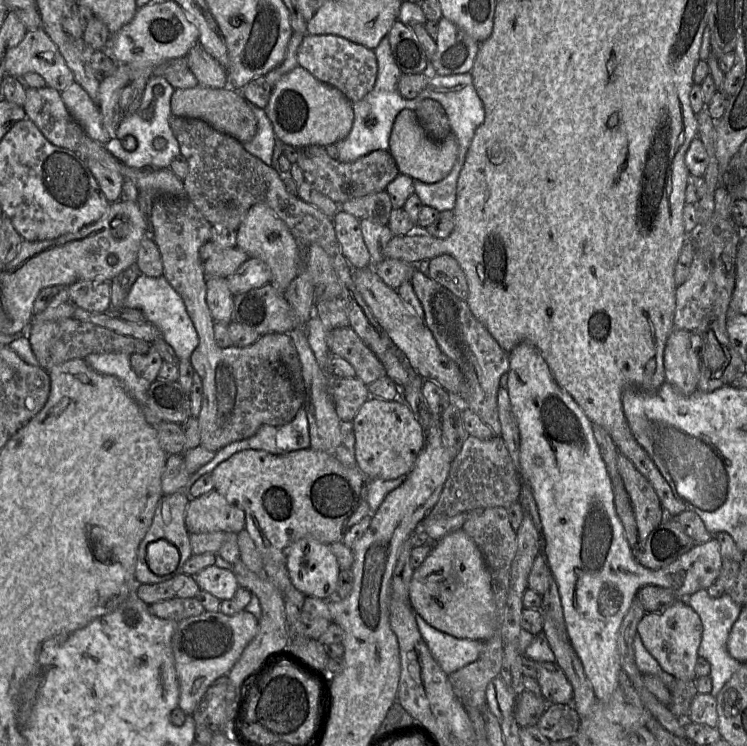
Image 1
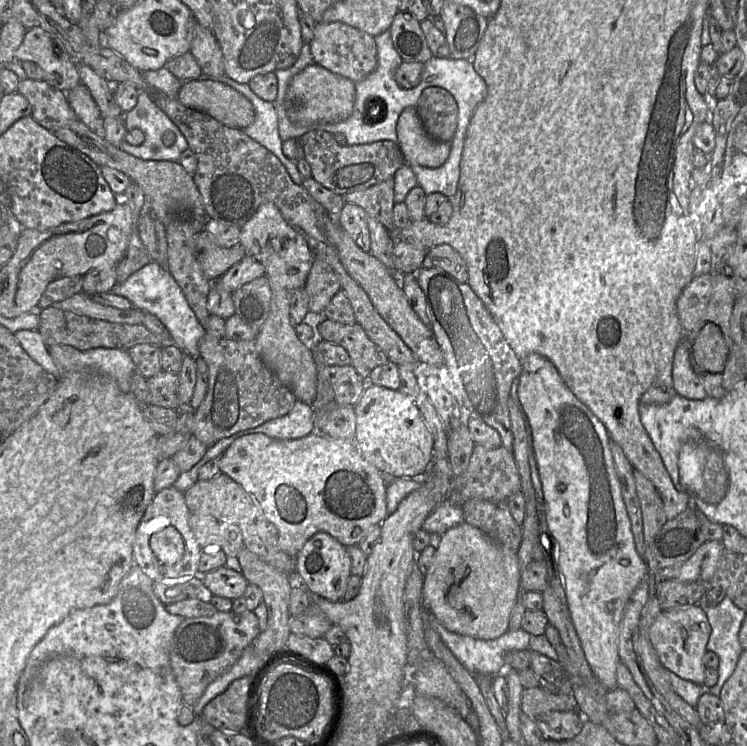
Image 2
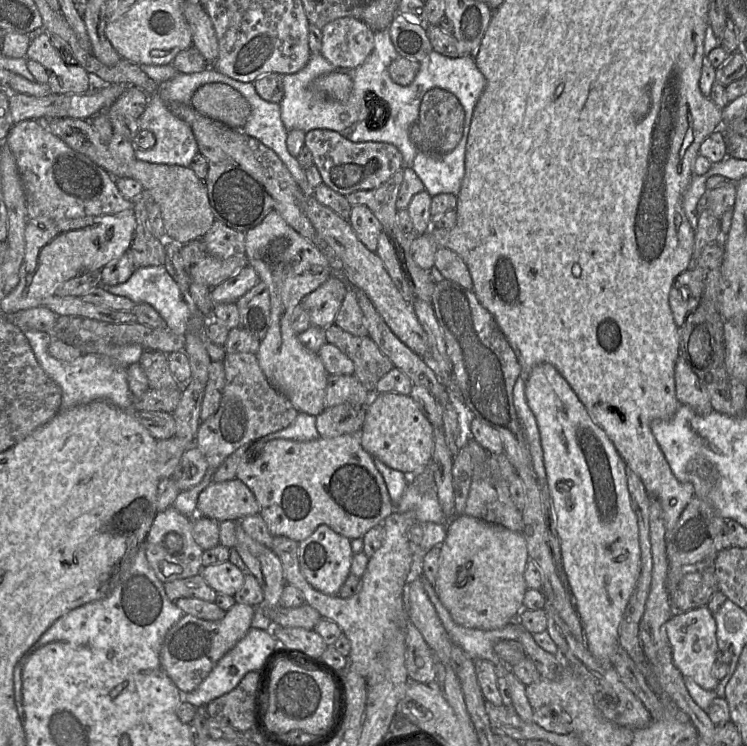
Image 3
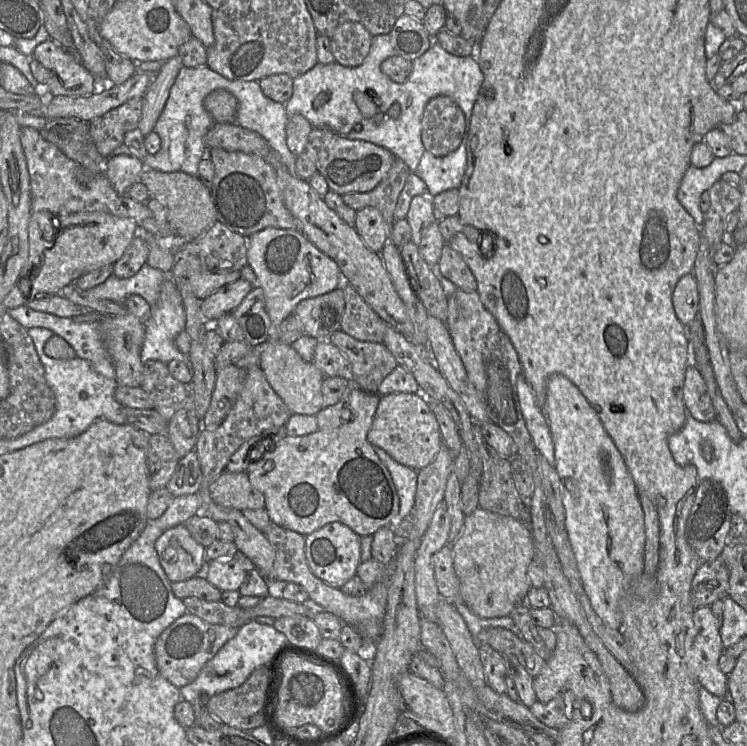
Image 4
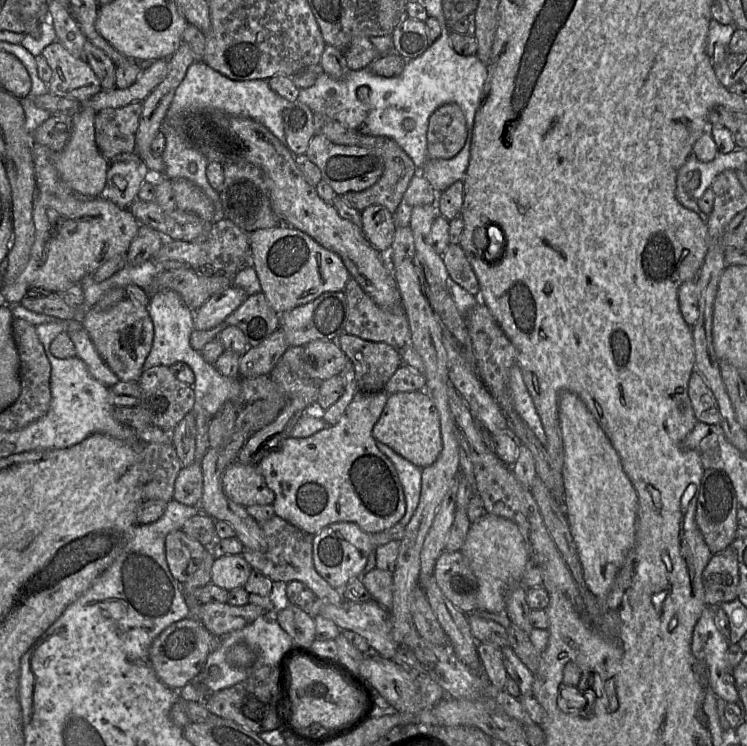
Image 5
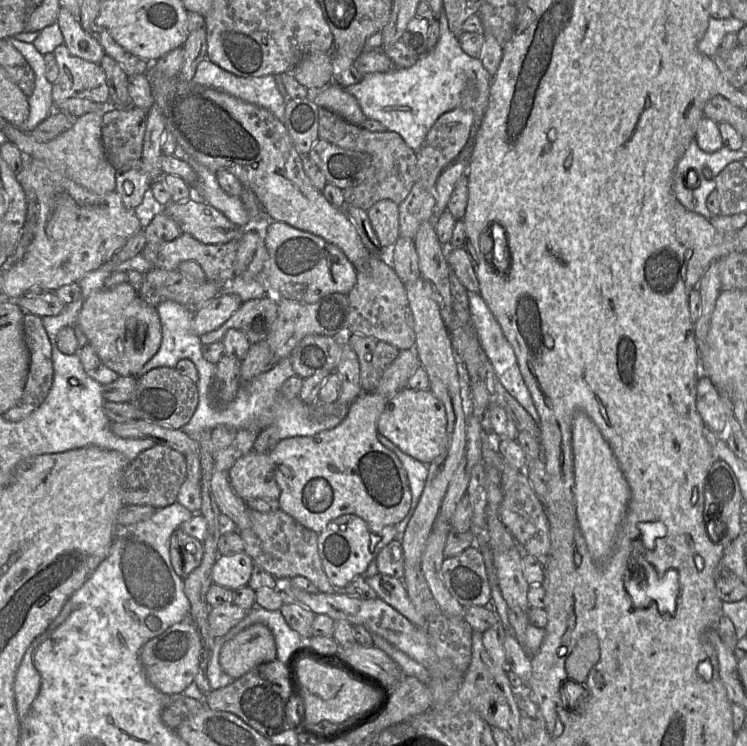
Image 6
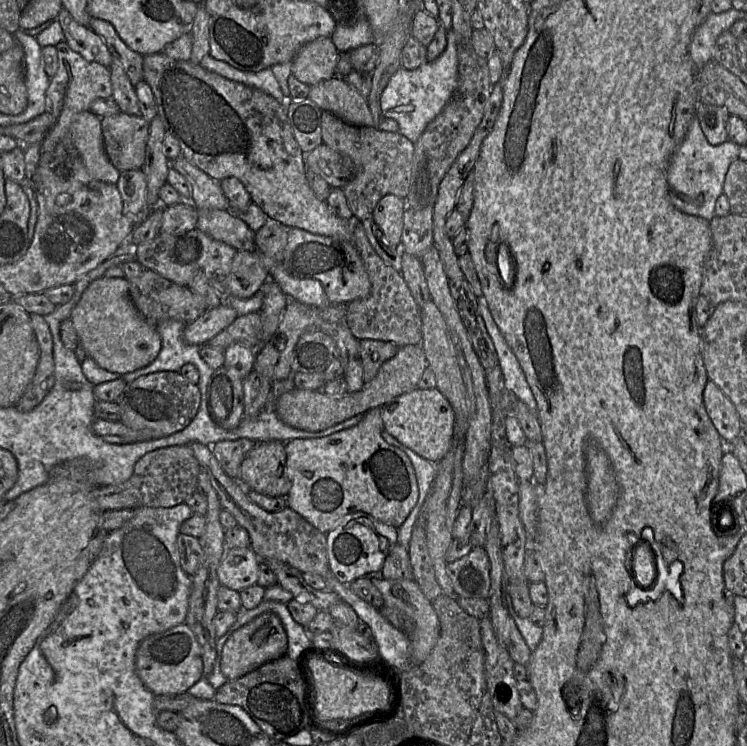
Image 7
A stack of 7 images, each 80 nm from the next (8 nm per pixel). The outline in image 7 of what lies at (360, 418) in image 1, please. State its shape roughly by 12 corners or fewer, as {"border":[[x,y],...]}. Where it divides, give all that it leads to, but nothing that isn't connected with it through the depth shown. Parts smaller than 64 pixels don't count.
{"border":[[435,387],[382,408],[384,430],[438,462],[454,444],[456,416]]}

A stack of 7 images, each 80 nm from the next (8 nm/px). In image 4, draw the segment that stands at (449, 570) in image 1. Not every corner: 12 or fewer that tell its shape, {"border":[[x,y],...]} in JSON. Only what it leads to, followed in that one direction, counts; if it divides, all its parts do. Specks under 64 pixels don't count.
{"border":[[481,508],[451,544],[482,618],[527,601],[529,526]]}

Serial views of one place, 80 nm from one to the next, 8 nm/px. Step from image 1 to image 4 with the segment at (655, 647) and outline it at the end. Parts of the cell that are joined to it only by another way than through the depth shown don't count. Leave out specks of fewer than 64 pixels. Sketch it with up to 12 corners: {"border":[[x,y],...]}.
{"border":[[710,606],[694,610],[684,660],[700,686],[724,698],[725,648]]}

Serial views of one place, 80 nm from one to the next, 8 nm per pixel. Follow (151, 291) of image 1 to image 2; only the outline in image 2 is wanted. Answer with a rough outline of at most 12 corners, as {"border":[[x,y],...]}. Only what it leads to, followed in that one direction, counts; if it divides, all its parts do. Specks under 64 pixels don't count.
{"border":[[150,262],[110,291],[155,315],[195,360],[206,333],[169,271]]}

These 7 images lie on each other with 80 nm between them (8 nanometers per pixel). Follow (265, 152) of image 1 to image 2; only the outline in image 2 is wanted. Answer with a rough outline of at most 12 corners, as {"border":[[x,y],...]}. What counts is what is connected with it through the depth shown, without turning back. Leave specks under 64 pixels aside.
{"border":[[227,75],[213,78],[234,88],[254,107],[255,120],[242,131],[276,155],[292,181],[304,178],[283,153],[275,104],[248,83]]}

